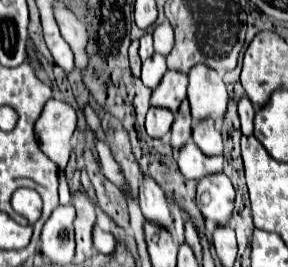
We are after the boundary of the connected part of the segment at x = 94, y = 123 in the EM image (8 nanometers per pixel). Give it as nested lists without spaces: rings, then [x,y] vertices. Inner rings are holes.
[[[90,105],[84,107],[84,115],[86,115],[86,121],[88,121],[88,127],[96,133],[96,137],[100,141],[104,141],[104,131],[100,131],[100,119],[98,119],[98,115],[94,113],[94,109]]]

